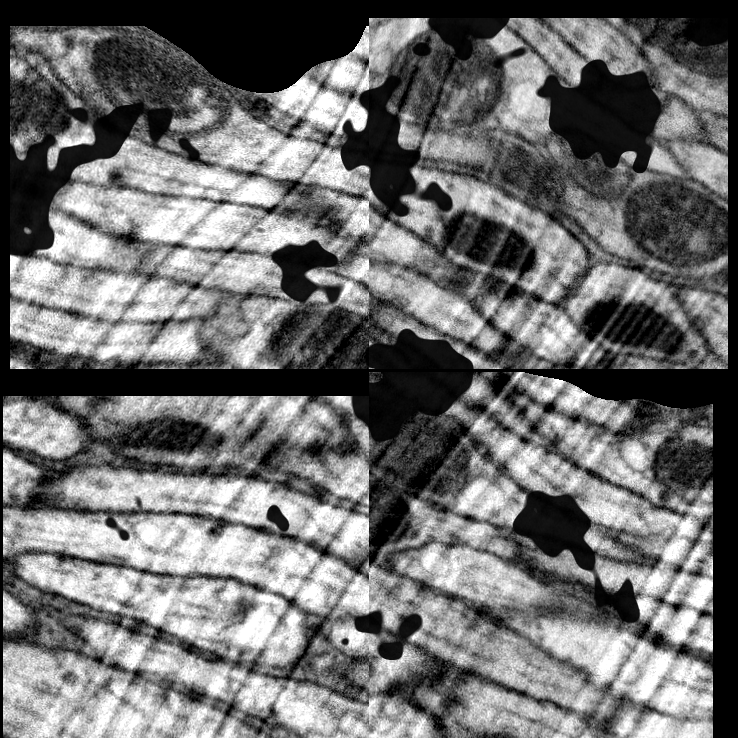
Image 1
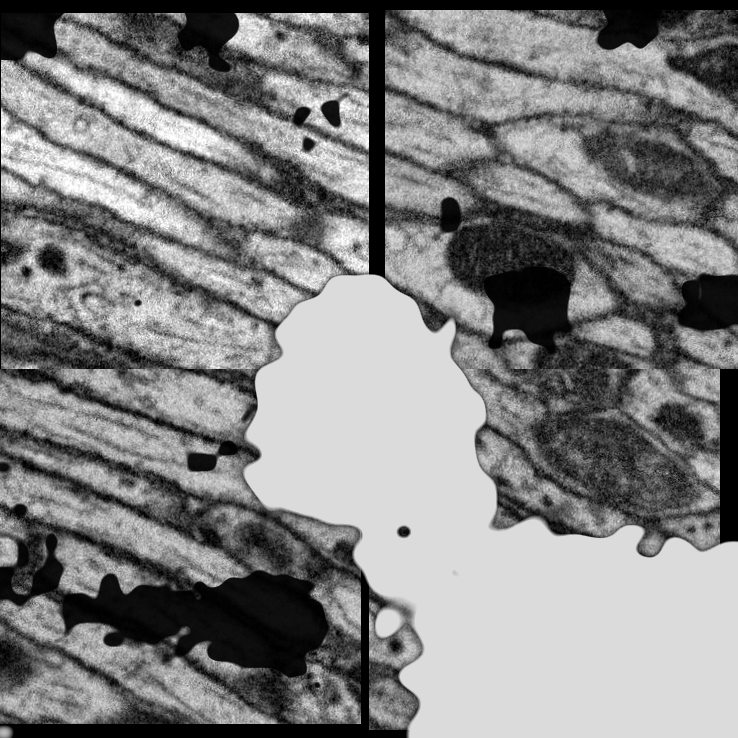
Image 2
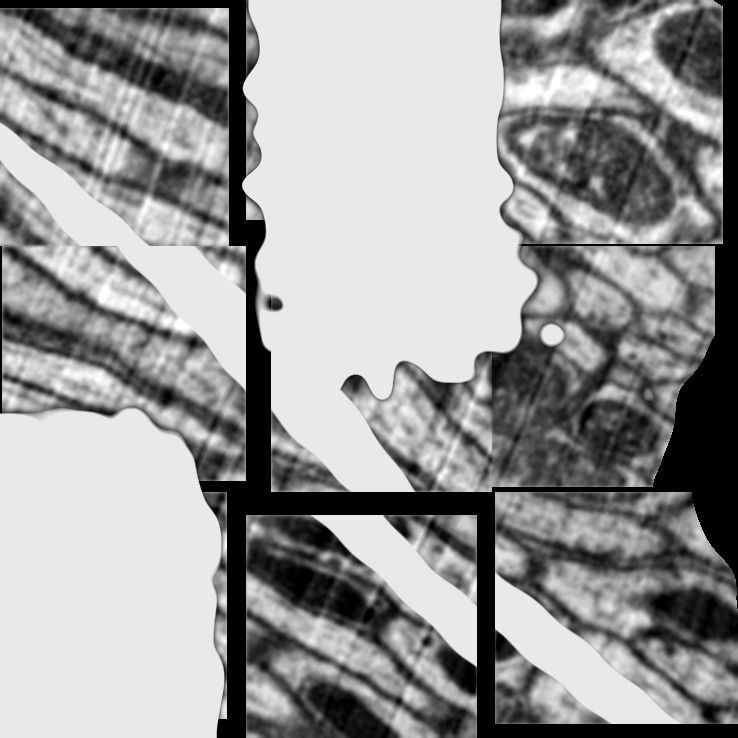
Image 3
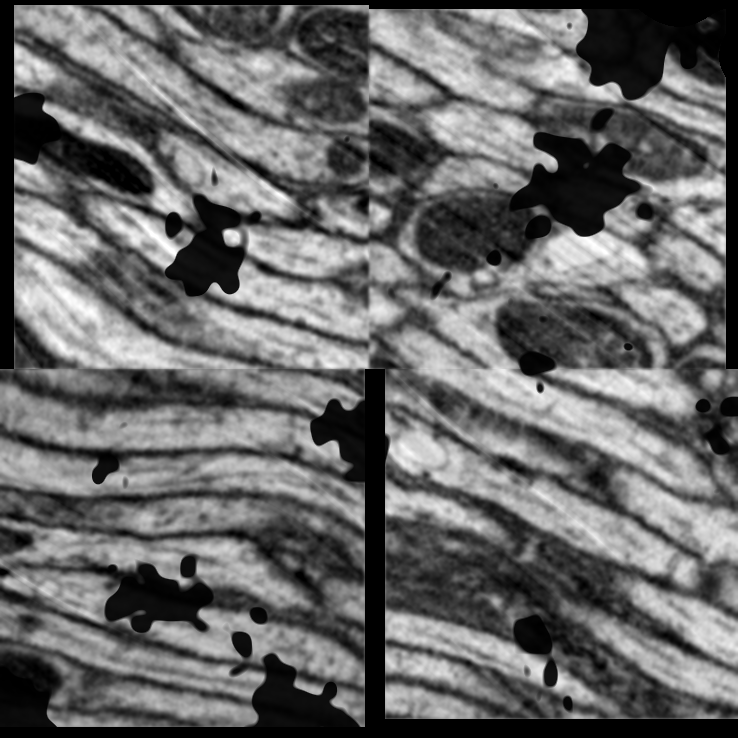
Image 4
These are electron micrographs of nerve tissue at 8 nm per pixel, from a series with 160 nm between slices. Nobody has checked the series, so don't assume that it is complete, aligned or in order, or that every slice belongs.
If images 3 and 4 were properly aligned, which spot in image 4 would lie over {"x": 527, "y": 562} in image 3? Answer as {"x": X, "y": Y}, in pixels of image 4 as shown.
{"x": 247, "y": 186}

